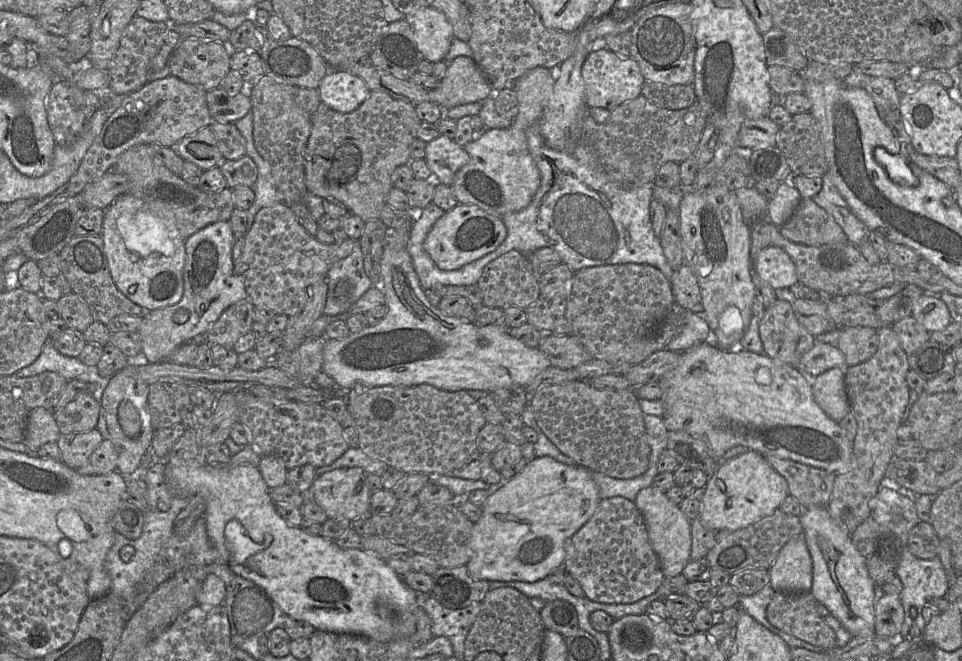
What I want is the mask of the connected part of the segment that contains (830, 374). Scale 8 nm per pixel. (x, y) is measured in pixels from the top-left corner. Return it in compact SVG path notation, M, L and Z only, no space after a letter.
M831 368L810 379L814 400L831 419L838 422L851 411L842 368Z

